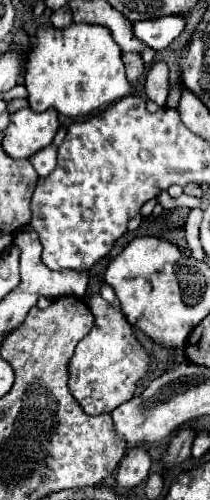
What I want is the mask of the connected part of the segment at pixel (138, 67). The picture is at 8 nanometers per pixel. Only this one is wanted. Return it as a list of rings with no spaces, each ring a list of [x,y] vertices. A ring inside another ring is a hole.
[[[123,53],[123,63],[125,63],[125,69],[127,69],[127,81],[131,85],[135,85],[139,81],[139,77],[145,75],[143,59],[137,53]]]

